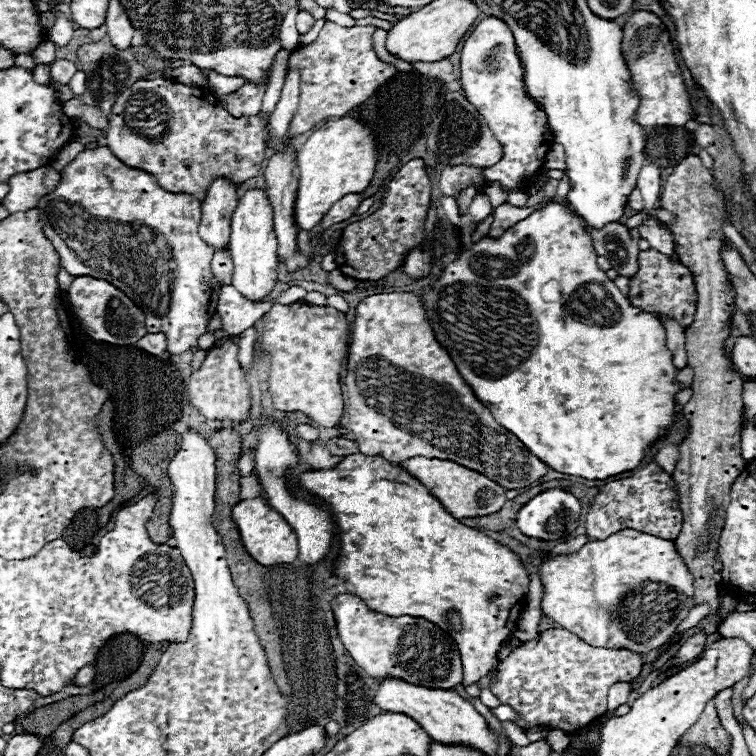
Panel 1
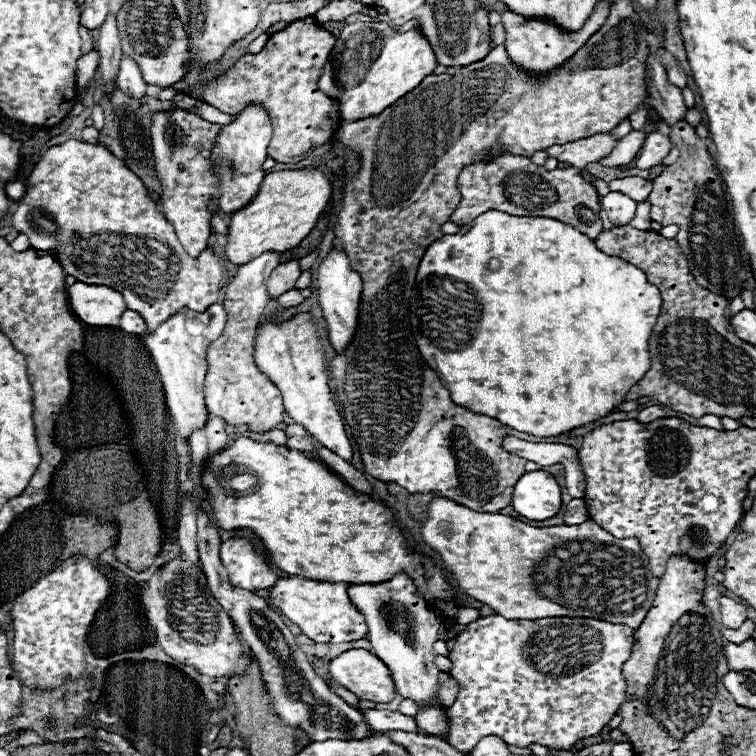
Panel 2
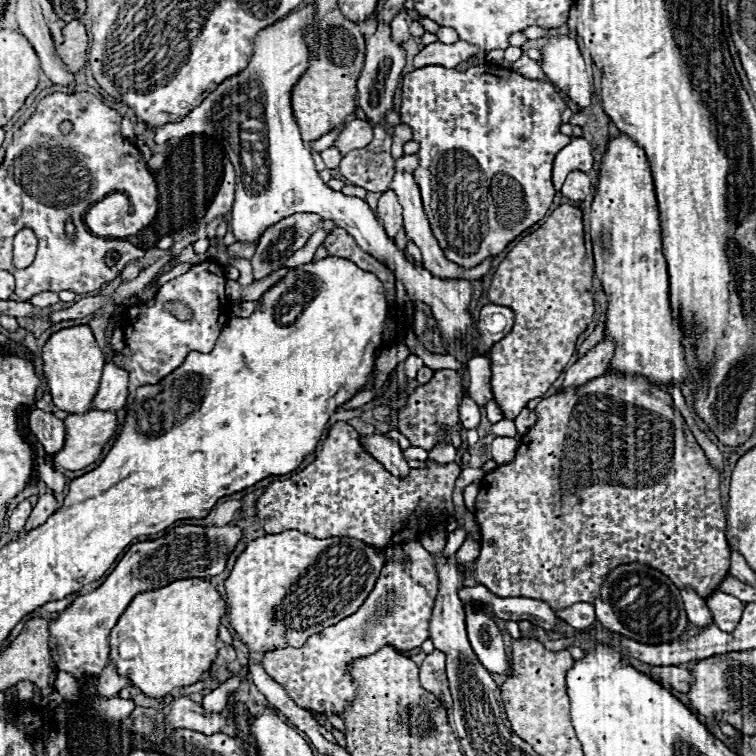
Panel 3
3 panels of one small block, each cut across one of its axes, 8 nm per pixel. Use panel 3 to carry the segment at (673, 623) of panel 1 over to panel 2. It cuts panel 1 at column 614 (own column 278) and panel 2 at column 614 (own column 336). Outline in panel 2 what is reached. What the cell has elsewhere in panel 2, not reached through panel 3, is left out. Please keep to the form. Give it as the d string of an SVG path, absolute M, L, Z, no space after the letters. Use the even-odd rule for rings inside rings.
M432 494L426 508L426 520L420 528L422 540L436 550L442 568L454 576L458 592L490 606L508 620L538 620L546 616L584 616L628 624L638 628L652 606L658 578L652 576L648 556L644 556L636 538L618 540L592 520L576 526L534 528L512 516L474 512L440 494Z

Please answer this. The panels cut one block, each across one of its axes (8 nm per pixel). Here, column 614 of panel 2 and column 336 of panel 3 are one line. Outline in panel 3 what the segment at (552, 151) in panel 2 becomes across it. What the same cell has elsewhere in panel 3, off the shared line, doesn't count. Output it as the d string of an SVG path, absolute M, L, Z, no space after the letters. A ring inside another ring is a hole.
M352 120L344 126L344 130L340 132L340 136L336 138L334 146L342 152L348 154L356 148L364 148L364 144L368 144L372 140L372 122L370 120Z

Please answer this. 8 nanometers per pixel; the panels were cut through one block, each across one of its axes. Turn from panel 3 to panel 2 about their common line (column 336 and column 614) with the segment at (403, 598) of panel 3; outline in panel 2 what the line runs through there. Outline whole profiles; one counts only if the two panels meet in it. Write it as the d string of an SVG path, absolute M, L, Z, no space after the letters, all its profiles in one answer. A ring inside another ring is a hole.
M490 614L490 616L482 616L474 622L470 622L454 640L450 646L450 662L452 662L452 670L450 676L456 678L456 682L460 684L458 696L454 700L454 704L450 706L450 710L446 712L446 716L450 718L450 728L448 728L448 742L454 748L460 748L460 752L470 752L476 742L484 736L498 736L502 738L506 744L514 744L514 746L522 746L526 748L528 744L542 744L550 750L570 750L578 740L596 736L602 732L602 728L608 724L608 720L614 718L614 714L618 712L620 704L626 700L626 680L622 676L622 664L624 660L628 660L630 652L632 652L632 644L634 644L634 630L626 624L614 624L614 622L606 622L606 620L596 620L596 618L566 618L566 616L556 616L556 618L540 618L540 620L506 620L498 614Z

